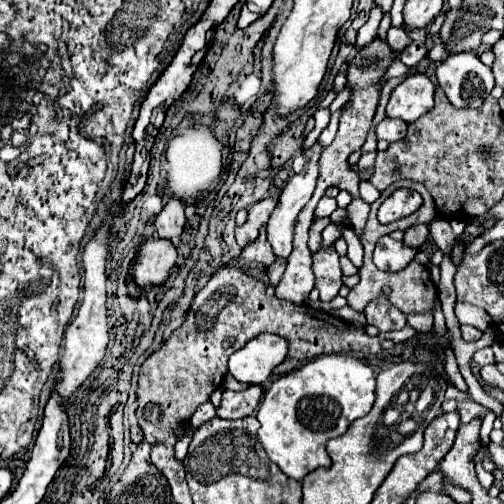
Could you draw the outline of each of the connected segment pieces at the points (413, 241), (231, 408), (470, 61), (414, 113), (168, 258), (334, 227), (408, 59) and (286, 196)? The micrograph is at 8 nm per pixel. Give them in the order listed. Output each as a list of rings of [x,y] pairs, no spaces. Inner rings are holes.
[[[413,225],[405,231],[405,237],[403,237],[403,243],[407,243],[409,247],[415,247],[415,249],[421,249],[427,241],[427,235],[429,235],[429,227],[427,225]]]
[[[251,385],[241,393],[223,391],[223,401],[221,401],[221,407],[217,409],[217,415],[223,419],[247,417],[257,409],[261,395],[263,395],[263,389],[259,385]]]
[[[463,51],[459,55],[449,55],[437,65],[437,83],[455,107],[481,107],[495,79],[491,67],[475,53]]]
[[[409,75],[393,91],[387,103],[387,115],[399,117],[407,123],[423,117],[433,107],[435,85],[427,75]]]
[[[149,239],[141,245],[133,265],[133,281],[143,291],[147,287],[163,285],[175,265],[177,251],[167,239]]]
[[[330,223],[323,231],[323,243],[321,249],[327,249],[331,247],[334,242],[340,238],[342,226],[339,223]]]
[[[411,43],[411,45],[407,45],[403,51],[401,51],[401,61],[405,63],[405,65],[409,65],[409,67],[415,67],[415,65],[419,65],[423,59],[427,57],[427,47],[425,47],[425,43]]]
[[[313,145],[309,151],[303,151],[303,155],[311,157],[311,163],[299,175],[287,179],[279,195],[279,203],[275,211],[271,213],[271,219],[267,221],[267,241],[271,243],[277,257],[289,257],[293,249],[293,233],[295,233],[297,215],[315,191],[315,181],[319,175],[317,171],[319,153],[321,153],[319,145]]]

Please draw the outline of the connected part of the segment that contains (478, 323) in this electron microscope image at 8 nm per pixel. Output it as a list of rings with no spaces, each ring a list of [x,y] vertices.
[[[457,303],[455,305],[455,315],[461,325],[473,325],[479,331],[487,331],[491,327],[491,315],[487,315],[483,309],[469,305],[469,303]]]

